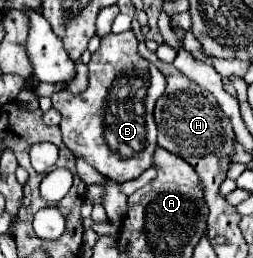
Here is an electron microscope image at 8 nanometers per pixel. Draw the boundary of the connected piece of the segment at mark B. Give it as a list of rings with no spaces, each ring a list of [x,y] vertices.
[[[133,31],[125,33],[109,33],[101,39],[101,47],[91,55],[89,61],[89,87],[81,95],[71,95],[57,91],[53,93],[53,107],[63,115],[61,133],[63,143],[77,159],[85,159],[91,167],[95,167],[101,175],[115,183],[125,183],[137,179],[145,169],[151,167],[151,157],[157,149],[157,127],[153,121],[155,101],[165,91],[163,73],[137,53],[137,39]]]

